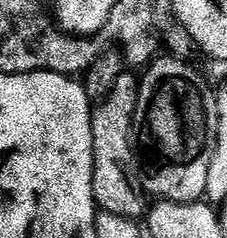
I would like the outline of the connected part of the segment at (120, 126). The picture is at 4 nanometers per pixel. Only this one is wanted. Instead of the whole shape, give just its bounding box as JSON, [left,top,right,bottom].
[92,73,146,220]

